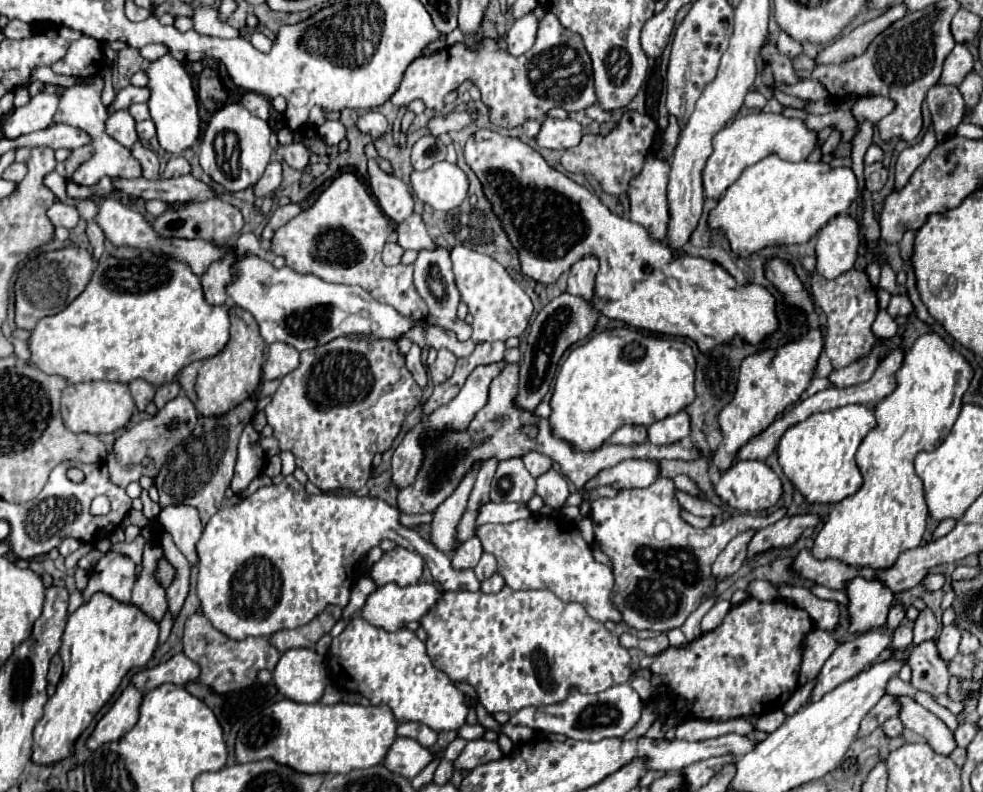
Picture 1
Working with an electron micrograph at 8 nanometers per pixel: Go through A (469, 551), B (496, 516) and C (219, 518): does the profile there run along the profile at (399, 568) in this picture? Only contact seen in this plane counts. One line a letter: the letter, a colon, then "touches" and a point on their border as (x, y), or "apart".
A: apart
B: apart
C: touches (416, 554)

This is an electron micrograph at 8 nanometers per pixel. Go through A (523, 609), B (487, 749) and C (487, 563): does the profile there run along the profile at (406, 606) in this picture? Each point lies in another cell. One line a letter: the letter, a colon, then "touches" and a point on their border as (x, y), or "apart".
A: touches (430, 607)
B: apart
C: apart

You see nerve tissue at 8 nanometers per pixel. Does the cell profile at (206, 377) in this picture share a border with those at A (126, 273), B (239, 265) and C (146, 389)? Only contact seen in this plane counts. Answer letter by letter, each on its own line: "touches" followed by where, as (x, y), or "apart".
A: touches (228, 337)
B: touches (254, 320)
C: apart

